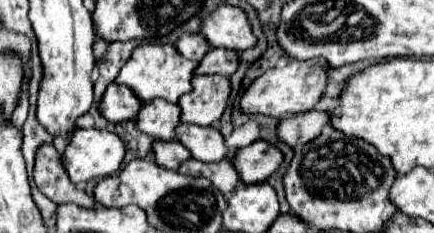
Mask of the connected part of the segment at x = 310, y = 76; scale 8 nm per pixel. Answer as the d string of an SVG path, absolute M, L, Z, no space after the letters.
M288 61L284 67L274 67L260 75L242 95L240 111L246 115L268 115L274 119L284 119L286 115L306 113L320 99L326 87L324 61Z

